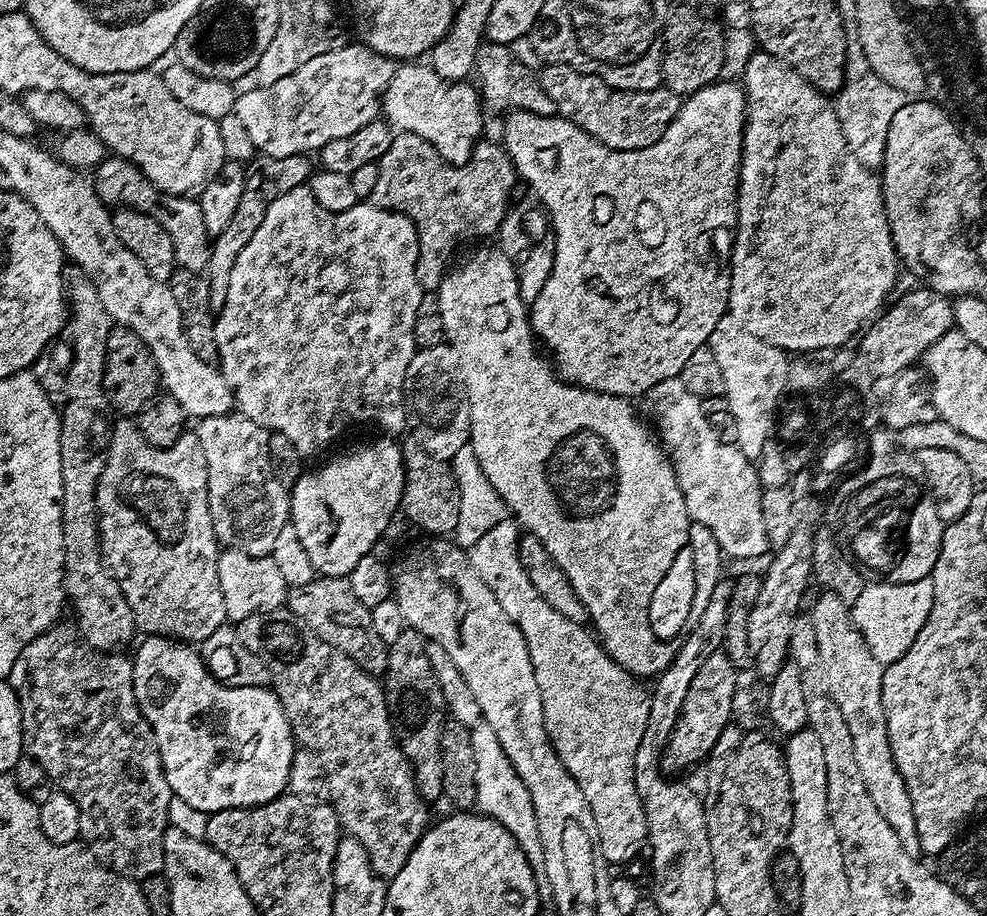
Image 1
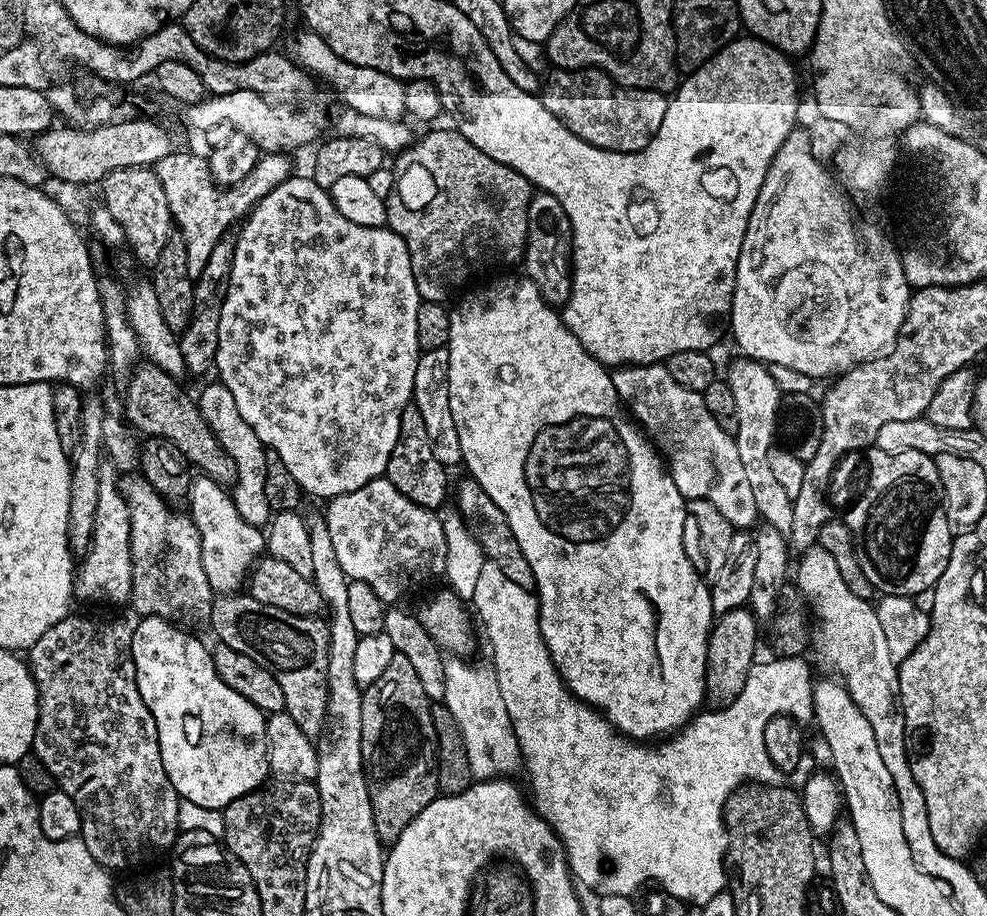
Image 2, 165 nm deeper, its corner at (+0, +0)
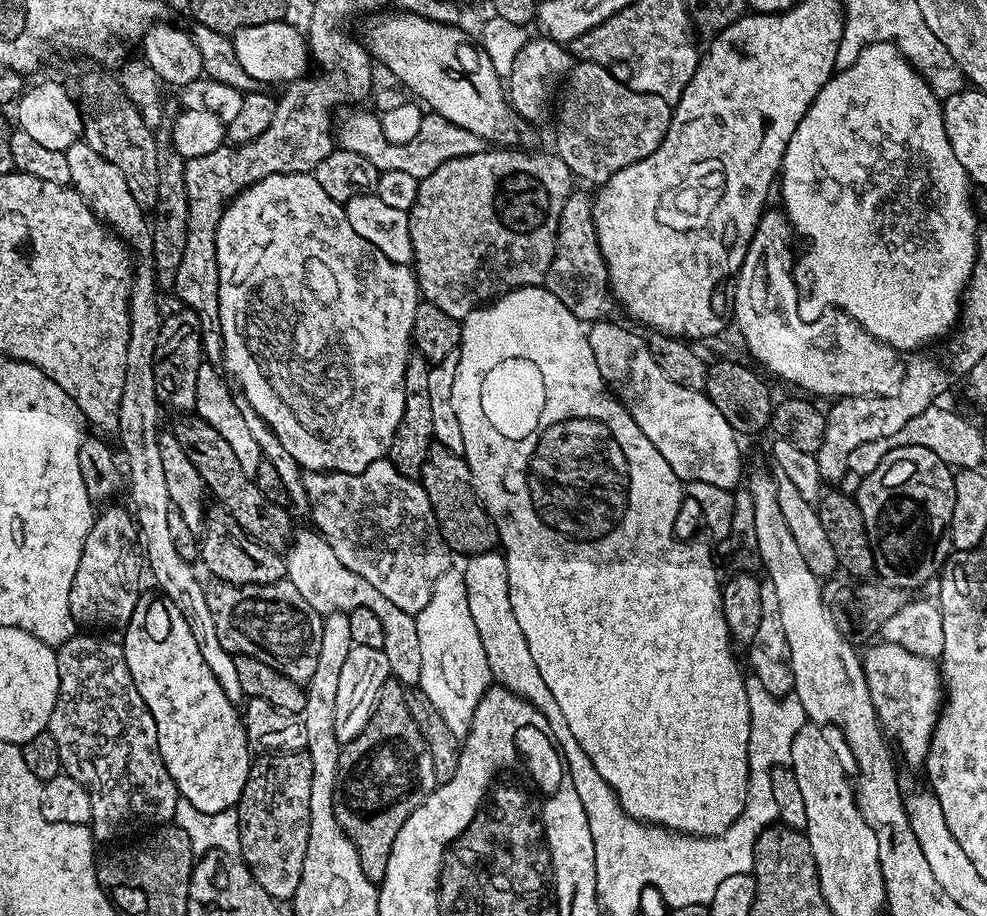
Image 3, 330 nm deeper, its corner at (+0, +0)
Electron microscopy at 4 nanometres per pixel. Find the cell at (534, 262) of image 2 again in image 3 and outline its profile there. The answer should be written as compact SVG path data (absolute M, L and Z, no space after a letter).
M580 190L571 192L565 200L558 220L556 249L546 281L546 286L554 294L554 298L558 298L558 302L562 302L562 306L582 322L603 320L609 315L608 311L614 308L612 289L608 287L606 262L594 226L592 201L591 195L587 196Z

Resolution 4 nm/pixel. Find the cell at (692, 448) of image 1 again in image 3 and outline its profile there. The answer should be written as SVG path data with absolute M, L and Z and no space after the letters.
M611 319L597 320L587 329L590 350L594 350L594 362L598 362L598 370L602 374L605 384L608 385L613 396L619 400L621 406L634 418L642 433L654 442L654 450L670 462L670 470L682 482L693 480L694 482L710 482L710 486L722 486L735 489L741 483L740 475L744 472L744 460L740 457L740 444L738 434L722 418L718 406L710 402L710 398L704 392L690 390L686 386L678 386L678 382L670 382L666 374L658 367L658 362L648 349L648 341L642 335L623 328L620 324L611 324Z

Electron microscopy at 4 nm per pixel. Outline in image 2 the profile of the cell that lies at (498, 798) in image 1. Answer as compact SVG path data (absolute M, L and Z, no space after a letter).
M468 658L444 660L444 699L454 722L462 730L466 742L466 758L477 781L494 780L501 774L512 774L522 764L518 738L512 729L510 714L506 714L506 702L502 702L502 690L498 690L496 673L491 667L471 664Z

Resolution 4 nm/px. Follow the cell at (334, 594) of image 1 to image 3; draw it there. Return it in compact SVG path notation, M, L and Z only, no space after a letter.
M223 510L207 513L202 535L199 537L199 559L204 560L208 572L216 580L225 580L228 584L273 584L285 579L285 557L279 551L251 540L234 522L232 515Z

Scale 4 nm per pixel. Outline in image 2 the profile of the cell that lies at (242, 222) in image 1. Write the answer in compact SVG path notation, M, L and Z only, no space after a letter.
M229 234L223 236L210 253L202 274L194 277L194 306L190 314L190 322L179 333L180 353L185 369L189 373L200 376L213 367L218 350L218 322L222 318L222 302L226 298L226 290L230 282L230 266L234 262L234 250L237 237Z

